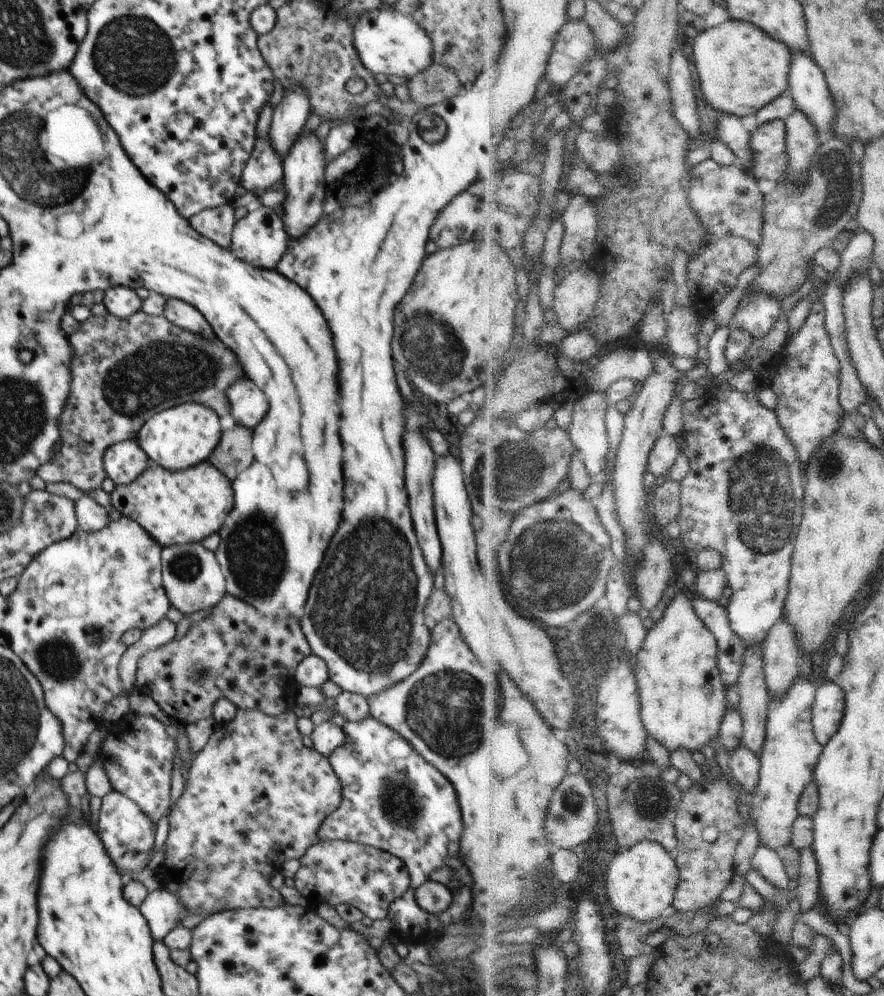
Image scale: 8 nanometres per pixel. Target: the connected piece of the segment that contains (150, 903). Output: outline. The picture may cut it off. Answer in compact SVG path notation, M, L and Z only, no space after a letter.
M170 889L155 890L148 893L148 896L139 906L140 912L146 918L152 938L154 941L163 938L176 926L181 926L180 922L190 916L180 902L176 902L176 894Z

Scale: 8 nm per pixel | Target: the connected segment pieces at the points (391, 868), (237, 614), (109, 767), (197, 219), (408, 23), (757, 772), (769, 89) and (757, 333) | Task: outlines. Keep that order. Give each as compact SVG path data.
M345 840L320 841L308 848L299 861L300 868L293 878L294 884L296 890L310 900L312 905L319 906L321 903L327 903L335 907L338 904L347 904L357 908L364 916L368 916L373 921L385 919L390 905L396 899L404 896L410 888L410 874L406 864L397 856L368 845Z
M226 593L209 610L206 618L191 624L181 639L174 638L168 644L146 652L138 660L135 690L144 696L150 696L170 718L184 726L213 718L214 705L220 698L227 698L237 709L260 710L275 717L296 704L300 686L295 680L295 670L311 654L308 640L300 630L298 622L294 624L292 644L287 620L288 618L280 620L276 616L265 616L252 604Z
M128 714L124 728L108 732L99 756L102 756L105 772L115 791L124 793L140 810L157 825L159 820L169 814L171 808L171 782L177 746L168 735L165 726L153 716L134 716Z
M222 205L220 208L203 210L192 216L189 221L192 228L198 230L204 238L228 249L232 231L236 226L234 211L235 208L232 208L231 205Z
M389 7L370 9L360 16L360 20L354 24L354 48L362 64L374 75L409 79L434 64L434 44L425 30L411 16Z
M738 746L731 754L730 765L738 780L746 790L750 790L751 796L758 790L761 780L761 757L752 752L748 746Z
M731 18L721 25L698 32L695 36L695 62L706 94L707 102L714 108L726 111L729 115L747 116L758 114L768 104L784 96L791 87L792 63L795 62L792 49L788 44L774 40L763 28L748 21Z
M768 294L744 296L729 323L732 332L746 330L755 338L763 339L774 330L783 315L782 301Z

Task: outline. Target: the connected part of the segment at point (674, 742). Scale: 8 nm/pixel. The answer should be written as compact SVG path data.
M677 584L676 600L670 604L665 611L663 618L658 624L648 632L641 651L638 653L638 684L640 684L640 692L642 693L642 716L646 728L650 731L651 736L658 740L661 744L669 749L669 752L678 752L680 748L688 748L692 752L698 752L700 748L710 745L710 742L720 735L720 730L723 727L724 720L727 718L728 712L731 710L730 702L728 701L728 686L724 682L723 673L720 668L720 642L714 630L708 626L707 621L696 612L694 600L690 600L681 589L681 585Z

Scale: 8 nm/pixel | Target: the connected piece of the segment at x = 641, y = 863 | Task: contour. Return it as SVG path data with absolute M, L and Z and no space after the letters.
M644 840L634 848L618 854L608 872L607 892L611 904L622 918L632 917L651 923L674 908L682 876L675 853L658 841Z

